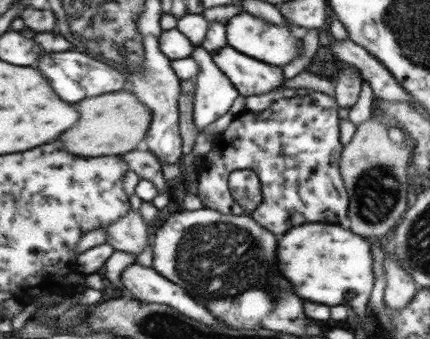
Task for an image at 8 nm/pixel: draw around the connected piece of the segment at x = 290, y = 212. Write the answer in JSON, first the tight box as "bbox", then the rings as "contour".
{"bbox":[198,91,349,234],"contour":[[[310,91],[305,96],[295,98],[280,97],[270,108],[262,111],[244,111],[236,117],[227,130],[217,134],[213,140],[213,148],[201,157],[198,173],[199,198],[207,208],[224,215],[245,215],[245,209],[231,197],[227,181],[236,170],[250,169],[259,177],[262,190],[261,203],[249,216],[263,222],[267,230],[275,230],[275,234],[285,234],[287,230],[307,224],[307,222],[327,222],[339,224],[347,218],[349,195],[339,174],[339,156],[341,156],[341,140],[339,140],[338,102],[323,92]]]}

